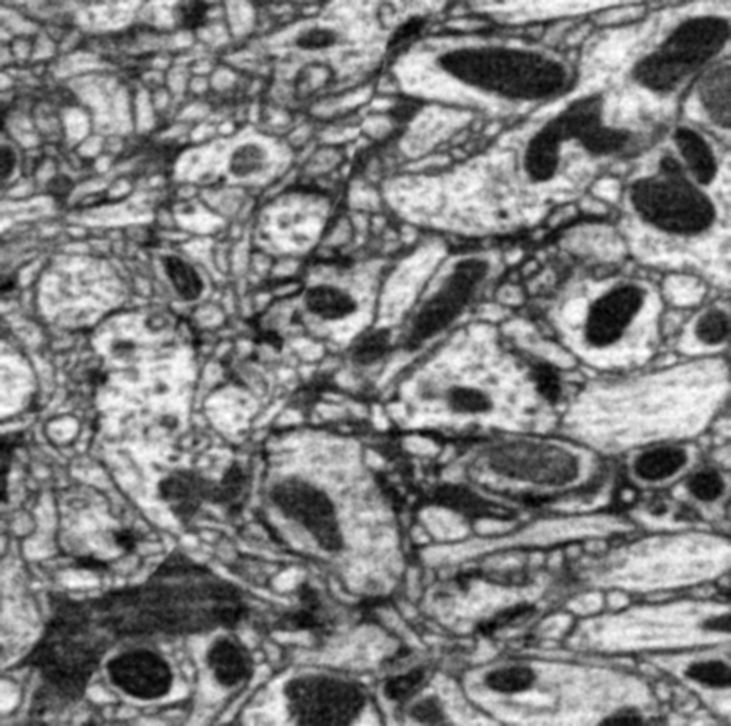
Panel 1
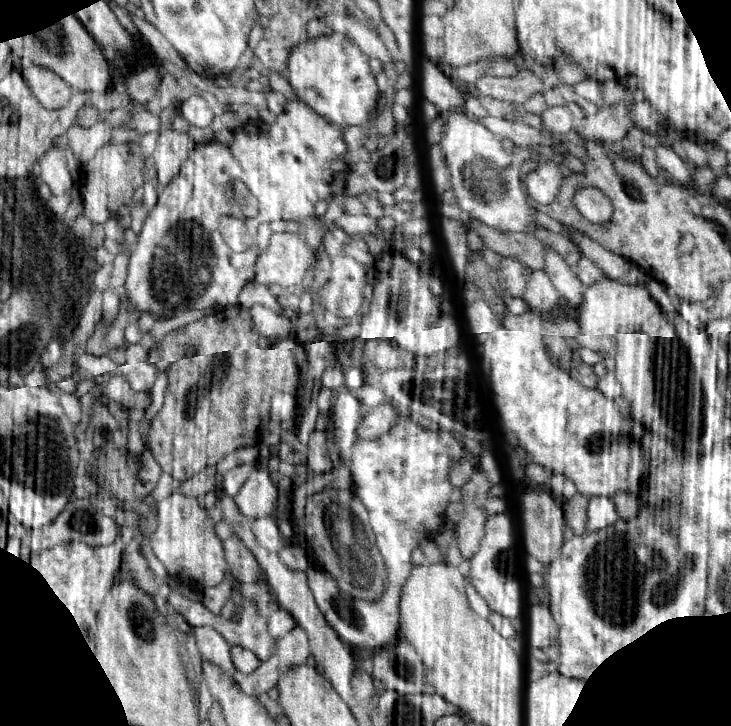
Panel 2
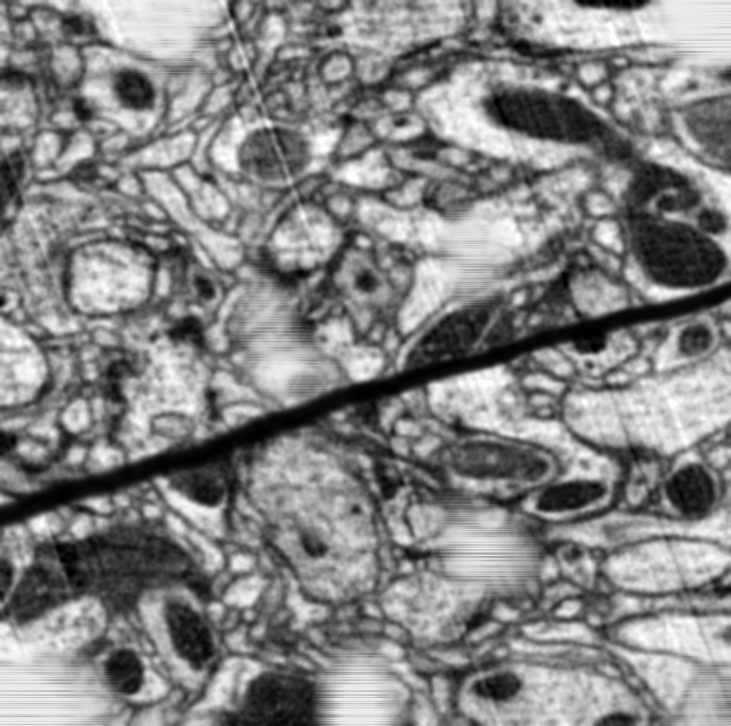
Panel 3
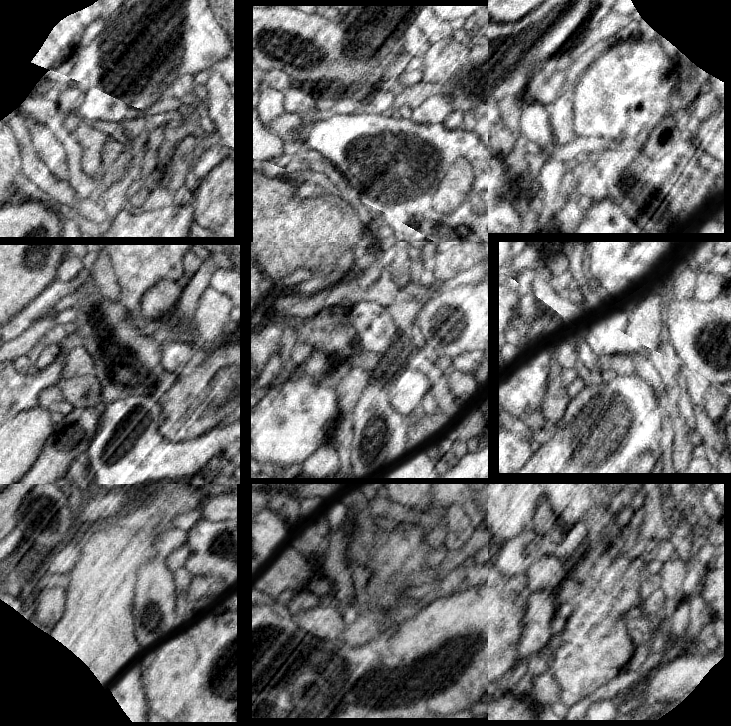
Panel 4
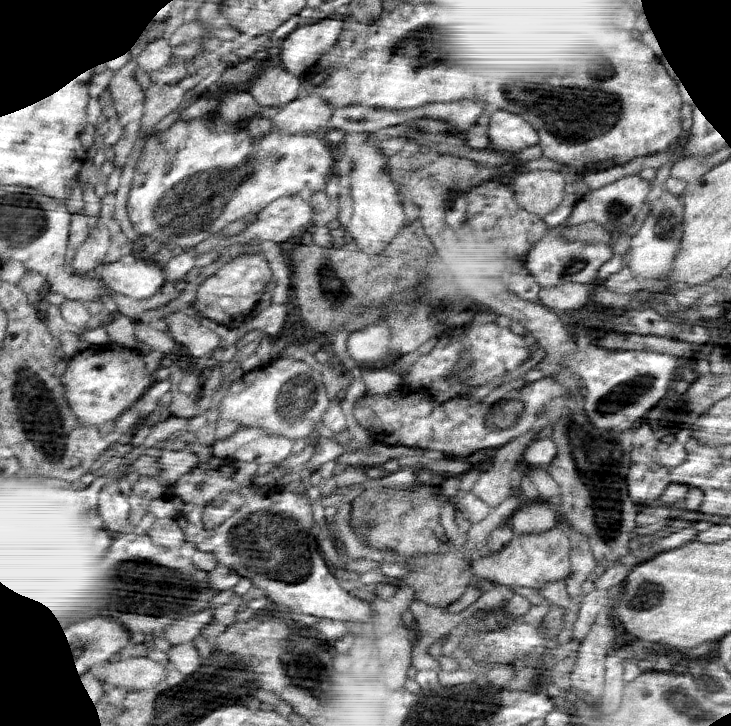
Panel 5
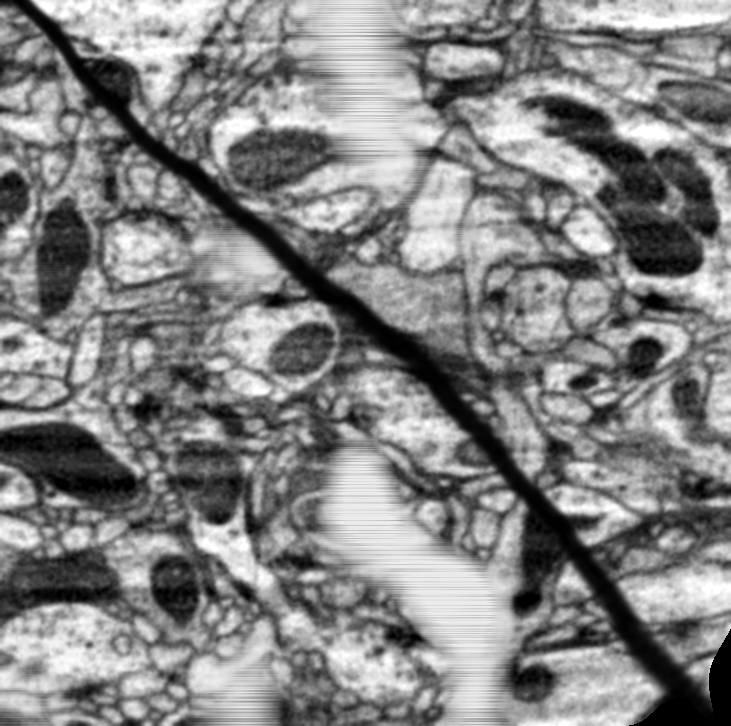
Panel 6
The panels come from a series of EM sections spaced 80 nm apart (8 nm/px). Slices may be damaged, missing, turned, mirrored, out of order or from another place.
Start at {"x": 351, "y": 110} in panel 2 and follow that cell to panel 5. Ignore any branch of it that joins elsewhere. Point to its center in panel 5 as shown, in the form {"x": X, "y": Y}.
{"x": 102, "y": 382}

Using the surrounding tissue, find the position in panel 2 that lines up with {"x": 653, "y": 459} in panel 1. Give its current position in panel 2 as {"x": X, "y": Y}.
{"x": 406, "y": 661}

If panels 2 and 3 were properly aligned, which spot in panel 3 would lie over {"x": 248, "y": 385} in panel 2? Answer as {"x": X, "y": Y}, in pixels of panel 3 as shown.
{"x": 320, "y": 477}

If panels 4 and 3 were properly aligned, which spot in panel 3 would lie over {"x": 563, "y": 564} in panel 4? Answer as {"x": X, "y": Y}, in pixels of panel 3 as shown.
{"x": 386, "y": 84}

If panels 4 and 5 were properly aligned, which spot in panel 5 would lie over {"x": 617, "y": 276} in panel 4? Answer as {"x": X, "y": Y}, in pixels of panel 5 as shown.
{"x": 116, "y": 371}

